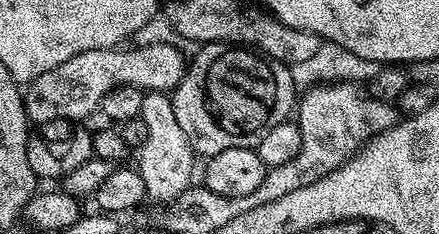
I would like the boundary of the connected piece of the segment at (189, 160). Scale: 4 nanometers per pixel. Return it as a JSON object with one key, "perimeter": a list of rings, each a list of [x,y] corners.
{"perimeter":[[[149,92],[145,94],[145,99],[141,105],[140,118],[143,124],[147,124],[147,140],[139,147],[141,154],[135,163],[135,169],[138,174],[143,176],[146,195],[150,199],[168,204],[184,190],[188,190],[193,178],[193,158],[195,152],[187,140],[183,128],[179,128],[179,120],[175,120],[173,103],[170,95],[165,92]]]}

